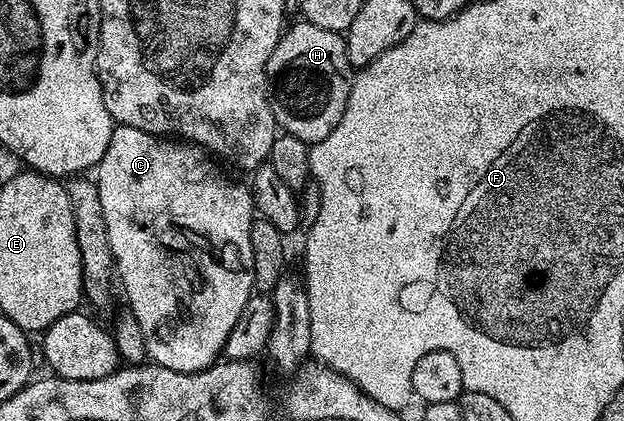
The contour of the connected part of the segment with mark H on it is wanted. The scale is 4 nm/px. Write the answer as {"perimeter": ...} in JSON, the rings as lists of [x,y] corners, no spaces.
{"perimeter":[[[307,21],[299,22],[293,27],[291,24],[281,34],[264,72],[268,75],[277,128],[283,134],[293,135],[311,145],[330,137],[334,125],[342,121],[354,68],[346,57],[345,36],[341,32],[318,29],[318,25]]]}

